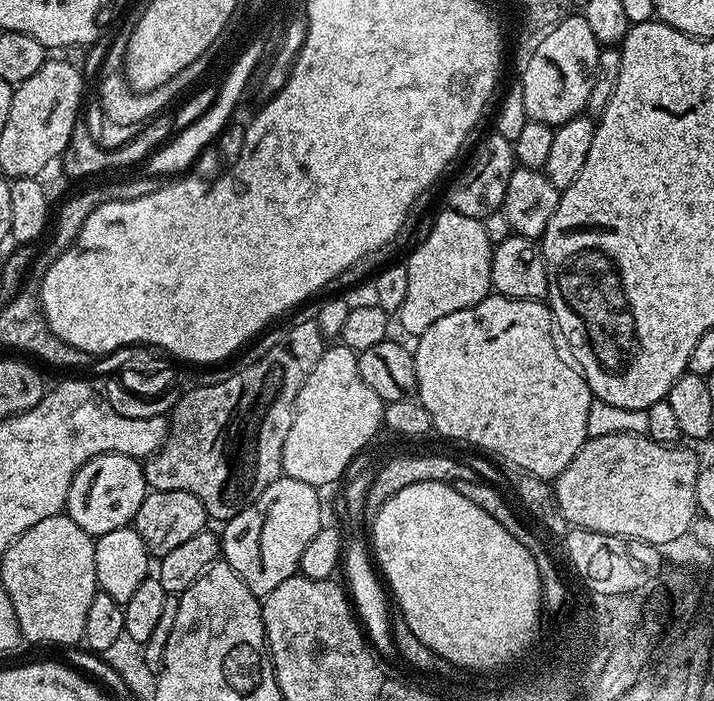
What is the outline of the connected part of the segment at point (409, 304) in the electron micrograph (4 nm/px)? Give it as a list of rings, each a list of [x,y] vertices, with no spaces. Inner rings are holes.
[[[444,210],[433,222],[428,237],[413,250],[412,257],[406,260],[406,302],[402,302],[398,319],[412,338],[419,338],[426,330],[430,330],[438,318],[446,318],[446,314],[454,314],[454,310],[466,310],[490,295],[493,291],[493,247],[490,238],[486,238],[483,223],[466,218],[466,214]]]

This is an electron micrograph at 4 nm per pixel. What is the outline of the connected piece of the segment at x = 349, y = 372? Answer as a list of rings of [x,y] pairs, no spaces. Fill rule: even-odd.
[[[336,342],[334,346],[325,347],[322,358],[318,358],[318,366],[314,366],[314,370],[310,370],[310,378],[306,378],[306,382],[302,382],[302,390],[298,390],[298,398],[296,405],[292,411],[292,421],[290,422],[290,434],[286,434],[286,442],[282,446],[282,462],[280,467],[283,475],[290,478],[298,478],[298,482],[306,482],[310,486],[314,486],[317,490],[327,484],[335,485],[336,480],[340,480],[344,476],[344,471],[352,464],[352,459],[371,442],[376,436],[376,431],[381,431],[384,422],[384,405],[385,401],[378,398],[378,394],[374,394],[374,390],[370,390],[370,386],[366,386],[362,374],[358,370],[358,355],[351,348],[347,348],[345,344]]]

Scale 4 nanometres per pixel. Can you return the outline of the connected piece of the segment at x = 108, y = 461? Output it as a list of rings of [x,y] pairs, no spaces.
[[[113,452],[98,454],[74,474],[74,482],[70,482],[68,491],[66,515],[93,538],[110,534],[110,530],[129,527],[135,521],[138,506],[142,506],[149,491],[144,465],[137,457]]]

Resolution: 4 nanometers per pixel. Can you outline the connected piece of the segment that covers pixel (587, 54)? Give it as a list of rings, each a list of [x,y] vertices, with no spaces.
[[[580,14],[565,15],[560,23],[545,33],[538,50],[531,55],[526,70],[518,76],[528,119],[559,126],[581,115],[587,109],[590,90],[596,81],[601,51],[601,44]]]

